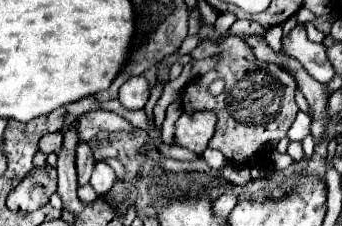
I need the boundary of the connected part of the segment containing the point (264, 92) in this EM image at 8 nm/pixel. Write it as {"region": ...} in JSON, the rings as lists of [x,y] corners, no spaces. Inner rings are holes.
{"region":[[[227,37],[221,44],[213,41],[201,41],[200,44],[190,52],[194,59],[206,59],[216,54],[223,55],[221,63],[201,75],[191,79],[183,93],[183,111],[195,113],[195,111],[211,111],[217,115],[217,127],[215,135],[209,141],[211,149],[221,151],[229,163],[251,163],[259,159],[263,153],[269,151],[273,143],[283,139],[289,131],[289,127],[295,121],[295,115],[299,111],[295,103],[295,79],[283,71],[279,65],[263,63],[255,59],[253,51],[247,49],[247,43],[239,37]],[[217,79],[225,81],[225,91],[217,97],[209,93],[209,85]]]}

